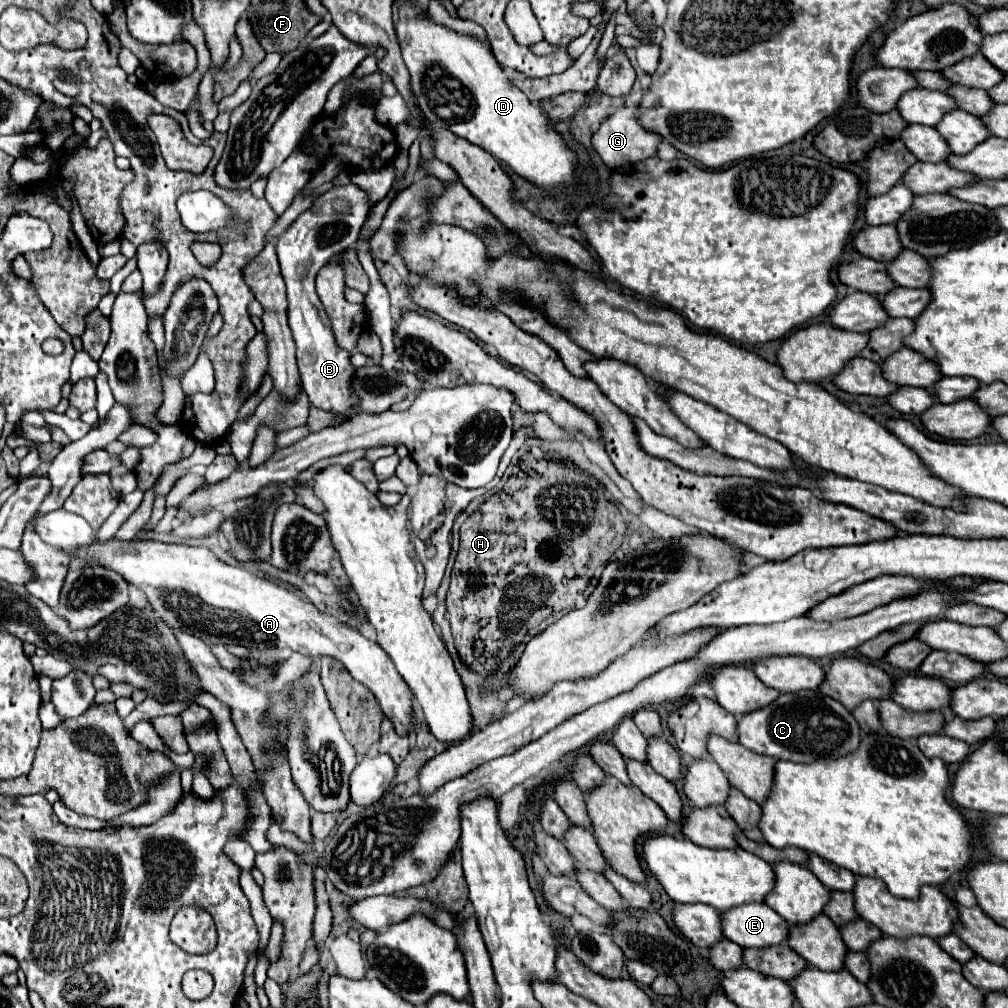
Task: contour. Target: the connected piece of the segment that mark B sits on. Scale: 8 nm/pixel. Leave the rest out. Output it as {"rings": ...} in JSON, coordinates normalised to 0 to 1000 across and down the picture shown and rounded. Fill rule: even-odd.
{"rings":[[[331,185],[323,192],[315,194],[312,202],[304,210],[300,210],[274,240],[276,260],[286,286],[286,321],[294,339],[294,357],[302,389],[306,391],[310,403],[337,411],[341,413],[341,417],[347,417],[351,413],[349,407],[353,405],[353,401],[357,401],[357,397],[349,393],[349,373],[353,365],[347,361],[347,349],[333,345],[329,321],[325,321],[325,312],[321,310],[317,296],[313,294],[312,278],[315,268],[331,252],[349,246],[349,242],[355,238],[363,210],[365,196],[355,185]]]}

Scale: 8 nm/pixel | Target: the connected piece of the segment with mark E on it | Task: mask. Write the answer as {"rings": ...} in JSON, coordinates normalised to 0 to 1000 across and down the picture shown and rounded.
{"rings":[[[736,897],[726,905],[714,907],[718,931],[736,940],[758,940],[776,937],[782,931],[782,915],[760,897]]]}

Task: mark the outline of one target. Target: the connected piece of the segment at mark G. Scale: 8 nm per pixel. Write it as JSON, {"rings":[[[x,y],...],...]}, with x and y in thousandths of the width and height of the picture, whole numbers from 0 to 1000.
{"rings":[[[617,105],[613,107],[605,117],[601,117],[595,127],[587,133],[587,145],[593,151],[593,155],[597,157],[597,161],[605,167],[613,167],[625,161],[635,161],[641,159],[643,155],[651,155],[651,147],[657,141],[657,137],[653,133],[647,133],[643,129],[639,129],[633,119],[631,119],[631,109],[633,105]]]}

